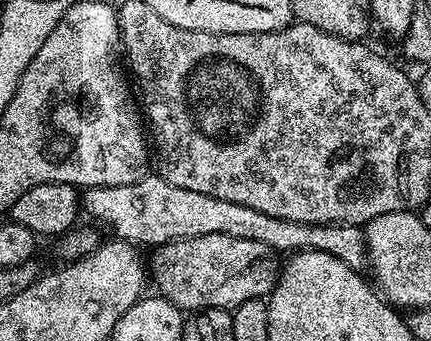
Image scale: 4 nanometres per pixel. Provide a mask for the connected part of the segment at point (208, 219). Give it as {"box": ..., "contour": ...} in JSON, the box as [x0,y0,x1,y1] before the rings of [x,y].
{"box":[80,172,367,271],"contour":[[[150,172],[140,181],[123,186],[92,186],[81,195],[80,206],[95,223],[103,222],[115,239],[132,242],[139,248],[157,248],[166,242],[181,238],[195,238],[209,234],[236,236],[240,240],[260,240],[275,252],[319,250],[344,260],[348,268],[361,271],[367,265],[366,240],[363,231],[356,226],[317,226],[296,220],[280,220],[280,216],[264,216],[256,208],[244,208],[244,204],[232,204],[232,200],[220,200],[216,196],[204,196],[204,192],[188,192],[188,188],[176,188],[168,180]]]}

